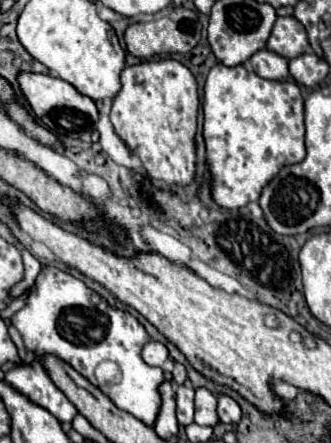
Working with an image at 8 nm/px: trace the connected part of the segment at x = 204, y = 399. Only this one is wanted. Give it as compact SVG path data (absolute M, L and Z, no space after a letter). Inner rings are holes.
M195 389L195 423L215 427L219 423L217 417L217 397L209 389Z

